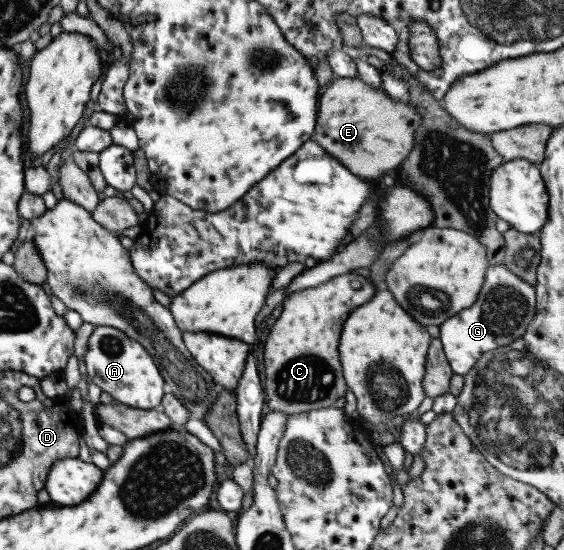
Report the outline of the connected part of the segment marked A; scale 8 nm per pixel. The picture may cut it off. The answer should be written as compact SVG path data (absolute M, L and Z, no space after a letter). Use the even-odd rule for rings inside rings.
M93 327L86 342L83 361L86 365L87 383L92 383L102 392L107 392L117 403L143 410L152 410L160 406L164 382L153 358L142 345L130 340L117 328Z

